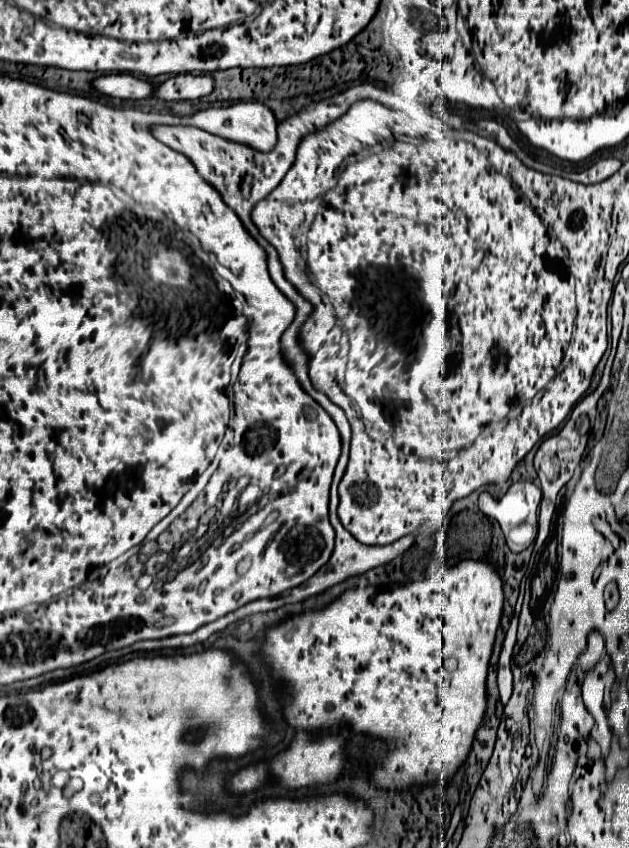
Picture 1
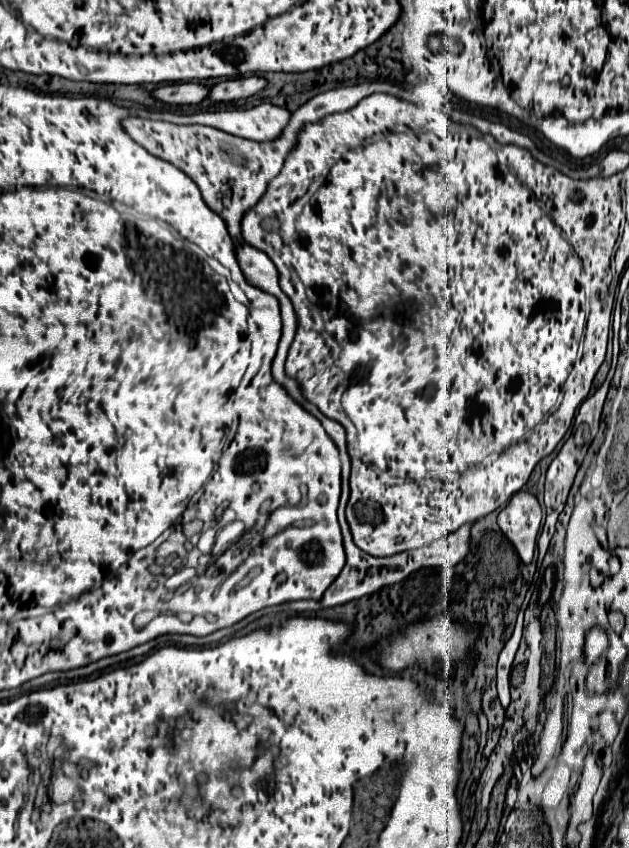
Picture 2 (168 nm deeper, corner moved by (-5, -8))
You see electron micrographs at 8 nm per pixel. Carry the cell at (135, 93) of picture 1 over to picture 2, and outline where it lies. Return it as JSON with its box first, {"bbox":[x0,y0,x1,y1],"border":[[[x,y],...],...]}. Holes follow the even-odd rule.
{"bbox":[154,83,210,103],"border":[[[174,83],[164,85],[154,91],[154,97],[164,103],[202,103],[206,99],[206,93],[210,93],[208,85],[202,83]]]}

